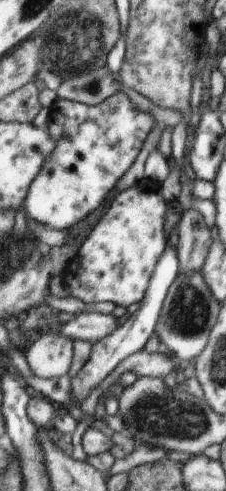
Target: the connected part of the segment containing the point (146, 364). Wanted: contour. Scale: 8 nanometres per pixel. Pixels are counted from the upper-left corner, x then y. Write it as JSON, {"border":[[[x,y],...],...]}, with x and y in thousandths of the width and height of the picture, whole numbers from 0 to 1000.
{"border":[[[637,709],[606,717],[562,723],[522,739],[522,743],[442,776],[442,784],[425,792],[407,792],[407,800],[381,809],[367,839],[412,839],[447,800],[553,756],[580,756],[602,768],[650,768],[712,772],[735,768],[743,760],[770,756],[792,760],[792,752],[770,752],[770,741],[743,725],[704,717],[659,719]]]}

